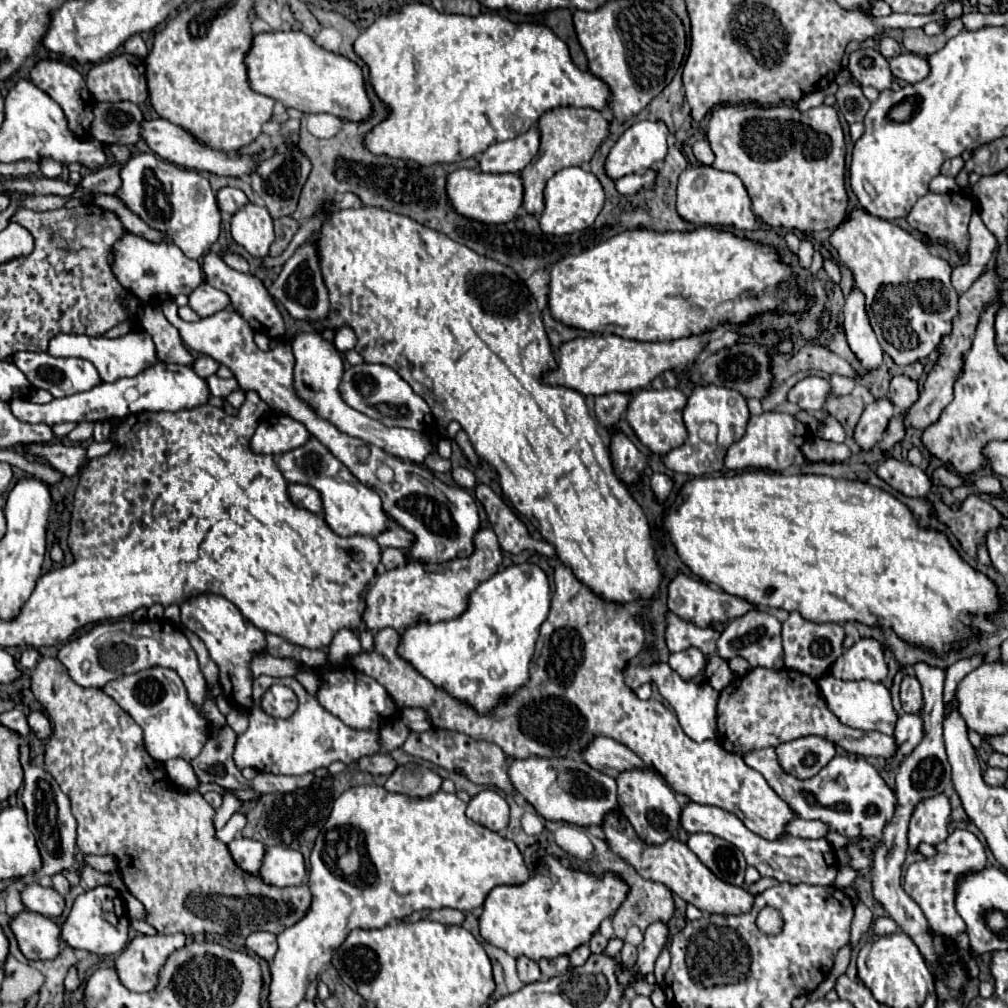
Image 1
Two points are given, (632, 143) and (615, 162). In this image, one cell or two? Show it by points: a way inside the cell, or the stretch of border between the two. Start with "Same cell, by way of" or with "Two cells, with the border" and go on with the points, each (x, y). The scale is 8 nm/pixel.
Same cell, by way of (618, 149)

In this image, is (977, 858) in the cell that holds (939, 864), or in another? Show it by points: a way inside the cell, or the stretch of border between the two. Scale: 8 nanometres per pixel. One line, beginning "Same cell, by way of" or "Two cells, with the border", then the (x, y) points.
Same cell, by way of (958, 863)

